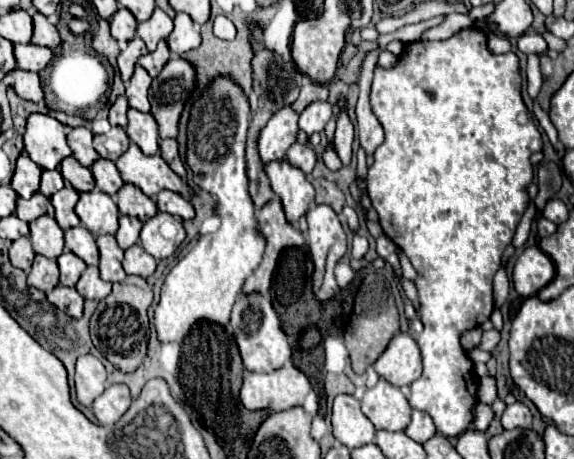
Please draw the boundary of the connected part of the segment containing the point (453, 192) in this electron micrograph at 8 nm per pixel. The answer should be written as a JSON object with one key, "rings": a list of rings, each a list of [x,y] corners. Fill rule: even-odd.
{"rings":[[[469,27],[469,29],[461,29],[459,33],[451,35],[449,39],[441,39],[441,41],[413,41],[407,43],[401,57],[397,59],[397,63],[389,69],[377,67],[375,69],[375,77],[373,77],[373,87],[371,87],[371,111],[373,115],[379,119],[379,123],[385,129],[385,141],[381,147],[377,147],[375,155],[373,155],[373,167],[369,169],[369,177],[367,177],[367,189],[369,189],[369,197],[371,203],[375,207],[375,211],[379,213],[379,223],[385,231],[385,235],[397,245],[401,247],[401,251],[409,257],[411,265],[417,271],[417,279],[415,279],[415,287],[417,287],[417,295],[419,295],[419,309],[415,311],[417,317],[423,323],[423,331],[421,335],[417,335],[417,343],[421,347],[421,355],[423,355],[423,373],[419,379],[415,379],[409,389],[409,405],[413,409],[425,411],[431,415],[437,431],[445,437],[459,437],[463,431],[467,431],[469,423],[473,423],[473,409],[477,403],[477,385],[479,385],[479,377],[473,369],[473,361],[467,357],[463,345],[461,345],[461,335],[469,329],[479,327],[483,321],[489,319],[491,311],[493,311],[493,275],[501,265],[501,253],[507,245],[511,245],[511,239],[515,235],[515,227],[521,219],[521,215],[525,213],[531,197],[527,193],[527,185],[533,179],[533,167],[529,163],[529,157],[537,151],[543,149],[543,141],[541,141],[541,133],[535,127],[535,121],[529,113],[527,115],[527,107],[523,103],[521,97],[521,69],[519,69],[519,57],[509,51],[509,53],[501,53],[495,55],[489,51],[487,47],[487,35],[477,29],[477,27]],[[521,115],[527,119],[525,123],[521,123]]]}

